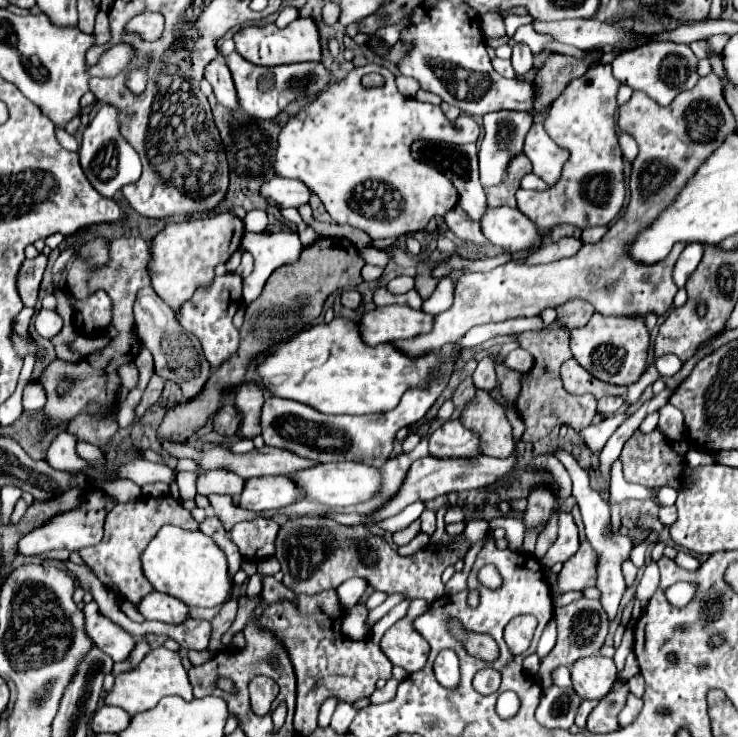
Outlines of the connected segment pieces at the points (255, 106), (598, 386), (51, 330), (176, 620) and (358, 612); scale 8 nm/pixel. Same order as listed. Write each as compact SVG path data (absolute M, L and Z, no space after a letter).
M233 52L229 56L223 56L227 68L231 70L237 100L243 112L247 112L253 118L275 118L291 100L295 98L315 98L331 78L331 72L321 62L303 62L303 64L285 64L285 66L273 66L263 68L257 64L251 64L245 60L239 52Z
M575 358L567 360L561 366L561 380L563 380L563 388L569 394L593 394L597 400L603 396L625 396L627 394L625 386L605 384L605 382L593 378L585 368L581 368L577 364Z
M43 308L35 318L35 328L37 328L41 338L49 338L51 340L55 334L61 332L63 318L55 310L45 310Z
M153 592L147 594L139 604L137 610L143 614L145 620L161 620L167 624L181 624L187 618L189 608L177 600L177 598L169 598L167 594L161 592Z
M357 604L347 610L341 620L341 632L351 640L365 640L369 636L369 628L365 624L369 610L363 604Z

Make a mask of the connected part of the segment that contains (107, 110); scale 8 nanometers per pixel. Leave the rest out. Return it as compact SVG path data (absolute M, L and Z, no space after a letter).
M103 104L91 124L83 132L83 144L79 148L79 158L83 172L91 186L99 190L99 194L113 198L117 190L121 190L125 184L137 182L141 176L141 160L135 148L121 136L119 132L119 108L111 104Z

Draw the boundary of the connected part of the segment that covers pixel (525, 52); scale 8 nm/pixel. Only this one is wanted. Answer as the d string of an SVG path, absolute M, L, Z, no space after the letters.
M515 44L511 62L517 72L517 78L521 78L523 74L527 74L533 68L533 52L525 44Z

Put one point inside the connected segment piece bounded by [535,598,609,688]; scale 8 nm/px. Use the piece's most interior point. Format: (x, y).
(582, 626)

